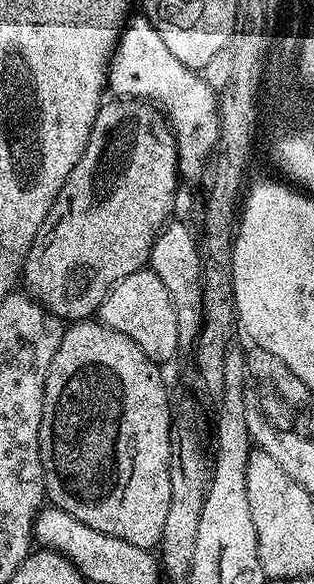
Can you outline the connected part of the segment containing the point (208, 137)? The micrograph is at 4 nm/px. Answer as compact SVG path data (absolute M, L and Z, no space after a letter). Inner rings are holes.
M133 16L125 24L120 41L112 52L112 60L108 62L107 88L111 92L113 89L117 98L139 99L159 108L176 136L181 178L185 182L199 182L204 165L220 141L217 90L211 89L197 70L178 63L152 22L147 16L139 16Z

